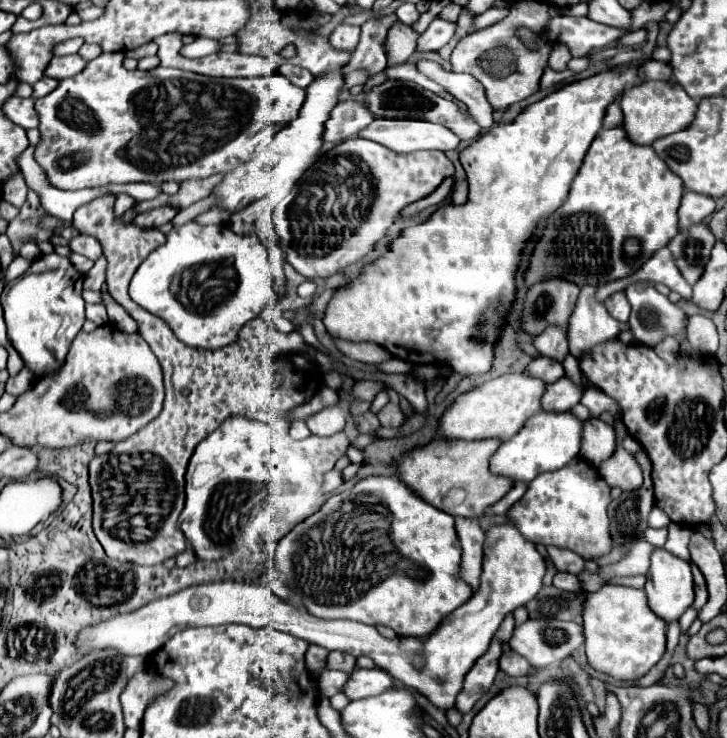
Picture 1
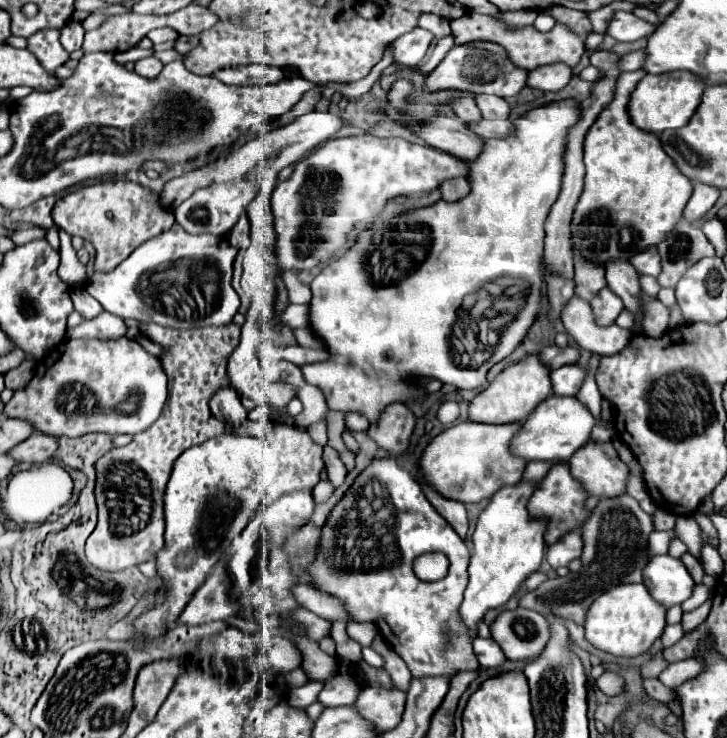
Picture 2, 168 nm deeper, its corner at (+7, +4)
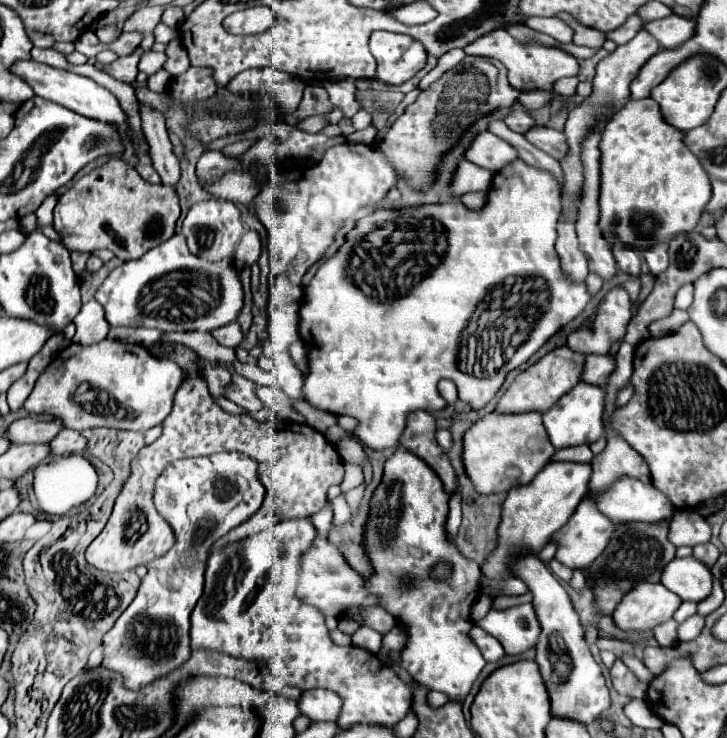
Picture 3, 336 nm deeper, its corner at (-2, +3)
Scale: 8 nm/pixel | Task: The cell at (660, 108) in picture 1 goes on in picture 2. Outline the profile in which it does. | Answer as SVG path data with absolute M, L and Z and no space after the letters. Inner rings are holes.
M676 71L666 75L644 75L630 97L630 117L632 123L650 133L662 133L666 129L684 127L696 113L706 85L694 77L694 73Z

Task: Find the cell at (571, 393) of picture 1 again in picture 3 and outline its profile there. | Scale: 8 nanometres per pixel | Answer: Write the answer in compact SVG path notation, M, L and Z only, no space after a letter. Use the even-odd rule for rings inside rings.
M595 354L587 356L583 372L581 372L581 382L603 386L607 384L607 378L613 372L613 368L615 368L613 356L595 356Z

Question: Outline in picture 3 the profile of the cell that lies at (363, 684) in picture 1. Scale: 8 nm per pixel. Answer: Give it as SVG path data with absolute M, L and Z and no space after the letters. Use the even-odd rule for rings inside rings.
M305 690L299 698L299 708L303 716L309 716L313 722L337 720L341 714L343 700L331 690Z

